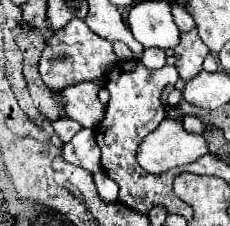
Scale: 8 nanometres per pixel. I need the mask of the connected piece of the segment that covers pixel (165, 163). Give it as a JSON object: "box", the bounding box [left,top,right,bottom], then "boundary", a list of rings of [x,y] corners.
{"box":[139,117,207,173],"boundary":[[[165,117],[139,145],[139,165],[149,173],[165,173],[197,161],[207,153],[201,135],[187,133],[177,119]]]}

